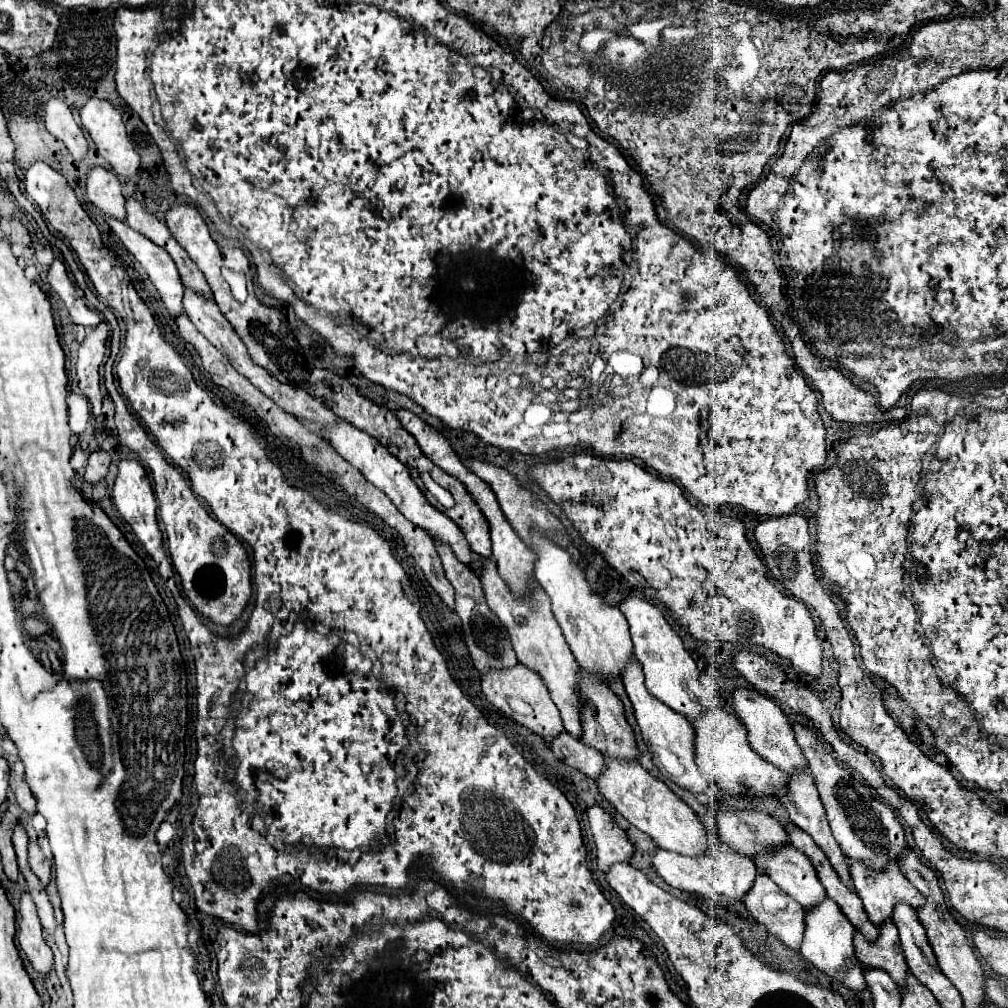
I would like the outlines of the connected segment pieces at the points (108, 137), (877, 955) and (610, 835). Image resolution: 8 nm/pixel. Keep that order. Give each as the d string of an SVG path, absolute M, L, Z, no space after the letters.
M90 99L82 109L80 109L80 119L82 119L82 127L88 131L88 135L92 137L92 141L96 143L98 153L110 163L112 171L116 175L122 177L132 177L138 173L140 169L140 155L134 151L126 127L122 123L122 115L118 109L112 107L112 103L102 101L102 99Z
M884 919L884 923L880 923L876 941L868 941L856 929L854 947L856 947L856 957L864 967L884 969L898 985L904 985L908 965L906 965L906 959L902 955L898 929L892 923L892 919Z
M598 805L588 809L590 831L594 835L596 853L598 853L598 869L608 871L612 863L628 861L634 853L624 829L616 825L616 821Z

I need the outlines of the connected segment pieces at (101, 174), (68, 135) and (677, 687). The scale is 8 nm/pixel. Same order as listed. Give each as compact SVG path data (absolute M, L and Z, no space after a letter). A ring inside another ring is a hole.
M88 165L86 169L86 191L88 199L100 207L106 215L116 219L126 219L124 195L120 191L118 177L102 165Z
M50 99L46 103L46 117L44 117L46 129L74 155L74 159L82 159L88 151L88 141L84 137L84 131L74 121L70 107L62 99Z
M626 595L620 603L620 611L624 613L624 617L630 625L634 653L646 675L646 689L656 699L666 703L670 709L686 715L688 719L696 717L706 707L712 707L714 703L720 701L714 693L706 693L704 687L700 685L696 661L684 649L682 639L674 633L674 629L670 627L670 623L666 621L666 617L658 605L654 605L652 601L644 599L644 597Z

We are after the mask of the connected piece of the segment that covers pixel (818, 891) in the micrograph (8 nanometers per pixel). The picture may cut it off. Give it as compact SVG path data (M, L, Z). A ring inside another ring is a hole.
M786 843L786 847L762 851L762 855L754 857L754 863L760 873L768 875L782 891L796 899L804 909L814 907L826 895L810 859L794 845Z

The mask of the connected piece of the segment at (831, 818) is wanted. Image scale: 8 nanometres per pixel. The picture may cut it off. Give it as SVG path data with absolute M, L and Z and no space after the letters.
M794 719L788 721L796 733L796 743L808 761L808 769L818 787L834 839L842 847L844 855L850 859L858 859L874 869L882 869L890 857L898 859L900 851L906 847L906 839L902 825L894 817L894 811L888 805L880 803L866 785L854 779L850 771L840 767L830 749L820 741L820 737L812 729Z

